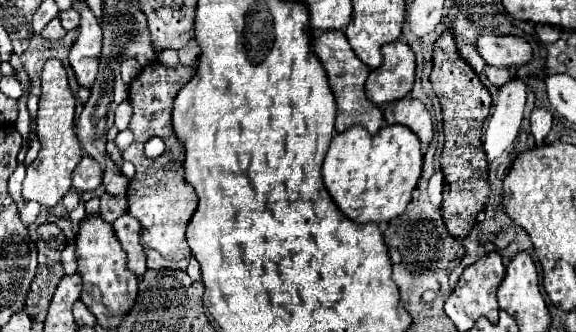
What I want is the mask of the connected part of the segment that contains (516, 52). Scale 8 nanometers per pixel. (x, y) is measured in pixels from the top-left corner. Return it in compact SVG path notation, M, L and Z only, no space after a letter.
M483 33L475 41L477 53L487 65L495 67L519 67L531 61L531 45L513 35L489 35Z

